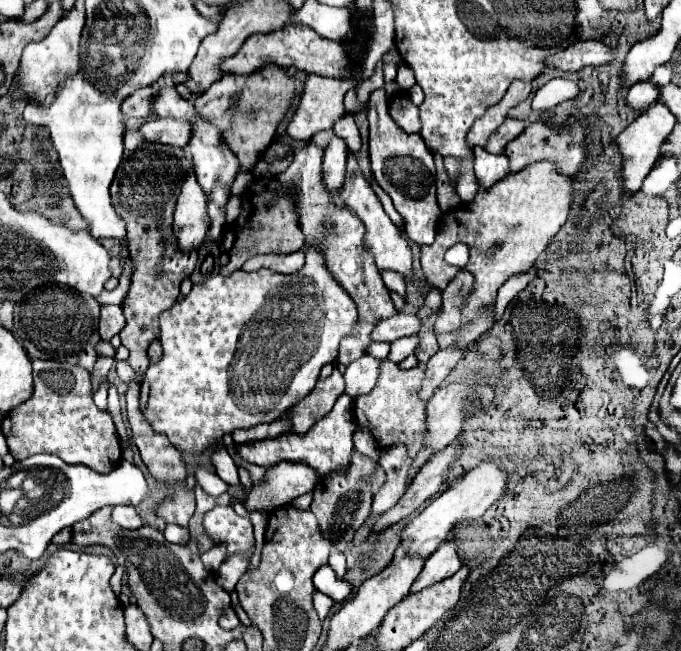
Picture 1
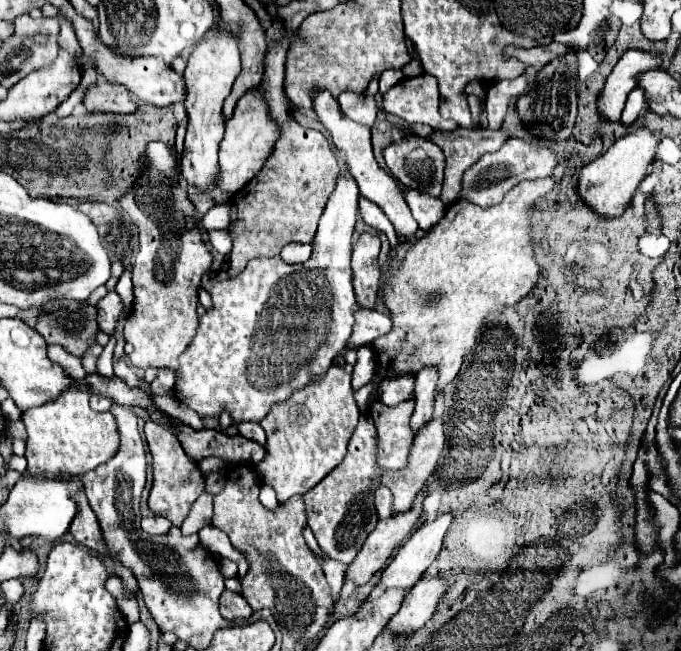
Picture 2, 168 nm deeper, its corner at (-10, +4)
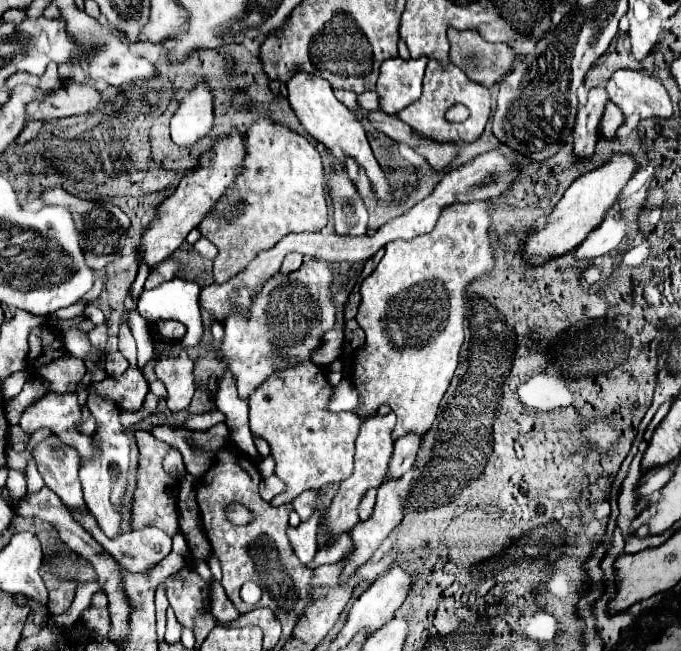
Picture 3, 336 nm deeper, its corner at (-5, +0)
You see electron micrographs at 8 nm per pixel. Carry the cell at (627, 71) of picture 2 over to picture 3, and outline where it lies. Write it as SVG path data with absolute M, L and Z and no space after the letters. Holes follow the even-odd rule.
M599 86L589 92L587 104L579 108L577 124L573 132L573 152L577 158L593 156L595 144L599 140L599 122L601 122L607 100L609 98L607 98L605 88Z

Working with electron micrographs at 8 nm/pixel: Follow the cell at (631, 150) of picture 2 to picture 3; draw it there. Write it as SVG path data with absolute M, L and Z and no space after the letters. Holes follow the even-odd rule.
M619 154L619 156L613 156L611 162L605 162L603 166L595 168L593 172L579 176L567 188L563 198L557 202L549 218L537 220L533 232L525 236L525 242L523 242L525 260L529 260L529 264L543 264L545 260L551 260L551 256L563 256L575 250L587 238L587 234L599 226L605 212L619 198L621 190L625 188L633 172L635 172L635 160L631 156Z

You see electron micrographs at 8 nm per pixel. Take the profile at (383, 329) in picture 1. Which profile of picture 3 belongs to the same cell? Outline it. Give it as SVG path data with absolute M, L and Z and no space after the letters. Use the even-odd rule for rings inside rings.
M333 328L323 336L323 342L313 350L313 364L331 364L343 352L343 328Z

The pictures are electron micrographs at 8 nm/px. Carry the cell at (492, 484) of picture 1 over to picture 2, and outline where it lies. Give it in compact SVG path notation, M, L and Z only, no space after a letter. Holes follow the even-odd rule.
M446 512L438 516L434 522L422 524L418 530L414 530L412 536L398 550L398 554L392 558L392 562L386 566L380 584L384 588L412 588L422 578L426 568L438 558L442 538L450 522L452 514Z

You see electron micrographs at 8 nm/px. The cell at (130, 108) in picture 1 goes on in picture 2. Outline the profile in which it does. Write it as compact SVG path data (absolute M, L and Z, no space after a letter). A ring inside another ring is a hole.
M100 82L92 84L84 96L84 106L92 112L114 112L114 114L130 114L138 110L136 96L118 84Z

